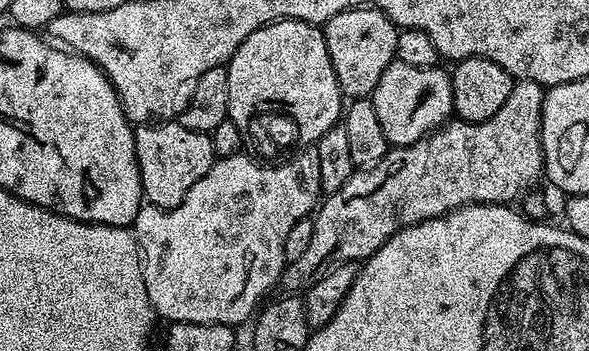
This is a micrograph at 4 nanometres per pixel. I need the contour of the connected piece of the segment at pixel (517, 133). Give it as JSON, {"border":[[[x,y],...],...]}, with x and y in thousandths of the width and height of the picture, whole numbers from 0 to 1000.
{"border":[[[874,228],[869,259],[856,293],[856,305],[849,305],[849,316],[842,316],[842,328],[835,328],[835,339],[810,350],[783,339],[766,342],[762,350],[739,368],[735,379],[728,379],[727,387],[713,393],[706,407],[657,422],[655,439],[642,464],[628,473],[626,481],[608,481],[603,487],[591,510],[591,521],[584,521],[584,533],[577,533],[577,544],[559,553],[538,587],[537,604],[530,618],[533,635],[530,647],[530,684],[525,687],[523,704],[516,712],[516,726],[509,726],[506,744],[491,746],[486,764],[479,769],[475,792],[477,821],[486,821],[480,823],[486,829],[506,829],[506,821],[511,826],[514,818],[525,818],[530,806],[537,806],[537,795],[550,795],[550,783],[557,783],[557,772],[564,761],[582,755],[593,744],[603,749],[620,746],[621,735],[633,726],[666,670],[672,670],[683,652],[691,652],[694,641],[705,641],[735,618],[752,618],[754,610],[764,607],[769,595],[786,595],[789,584],[866,584],[873,578],[878,561],[879,570],[891,564],[893,553],[912,530],[907,524],[913,513],[919,519],[924,504],[924,462],[920,456],[920,296],[925,279],[927,254],[917,236]]]}

